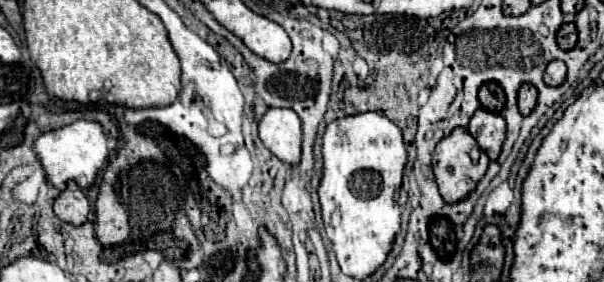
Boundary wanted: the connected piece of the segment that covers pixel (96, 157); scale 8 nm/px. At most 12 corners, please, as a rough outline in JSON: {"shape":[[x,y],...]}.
{"shape":[[98,121],[40,135],[34,149],[48,181],[86,191],[110,157]]}

